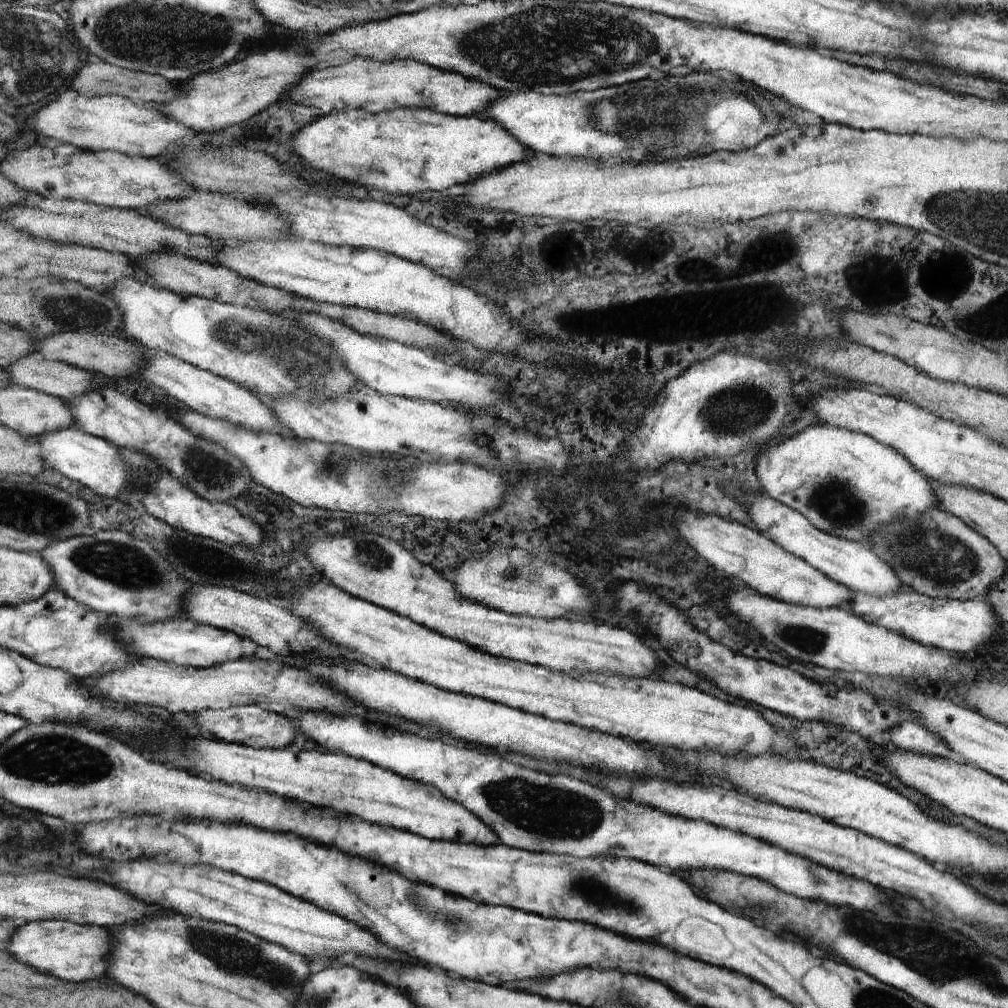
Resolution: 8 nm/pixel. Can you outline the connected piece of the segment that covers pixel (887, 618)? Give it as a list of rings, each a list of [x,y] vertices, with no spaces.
[[[904,585],[901,586],[900,592],[884,596],[866,594],[862,591],[852,592],[850,612],[927,647],[949,650],[951,653],[964,652],[964,656],[968,656],[968,652],[976,650],[978,644],[984,646],[986,642],[990,642],[996,630],[993,607],[982,598],[969,601],[932,598]]]

